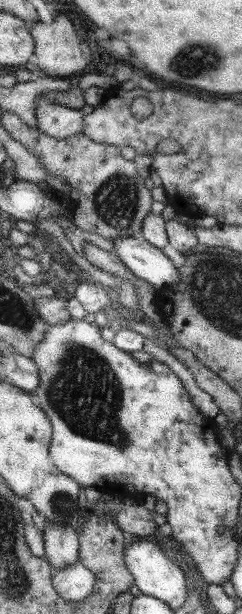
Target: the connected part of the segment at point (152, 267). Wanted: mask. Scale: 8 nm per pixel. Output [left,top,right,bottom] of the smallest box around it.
[115,238,180,289]

